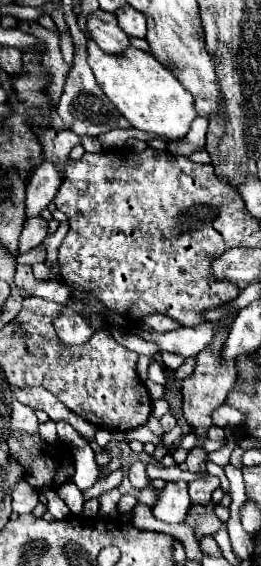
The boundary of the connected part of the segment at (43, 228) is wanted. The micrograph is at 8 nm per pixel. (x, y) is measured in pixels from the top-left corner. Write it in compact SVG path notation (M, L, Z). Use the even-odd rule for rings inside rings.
M37 216L29 218L29 220L25 222L25 228L23 228L21 238L19 238L17 256L29 252L29 250L35 248L35 246L39 246L45 236L47 236L47 222L45 222L45 218L37 218Z

